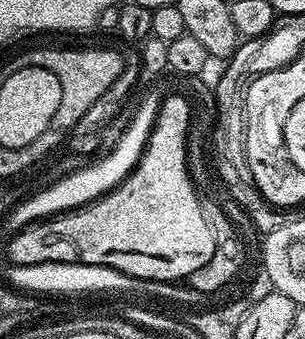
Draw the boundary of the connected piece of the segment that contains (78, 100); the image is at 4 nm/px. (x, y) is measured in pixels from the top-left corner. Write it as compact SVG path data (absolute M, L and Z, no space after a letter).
M119 48L115 49L28 49L23 53L17 52L16 65L24 67L46 67L46 71L51 71L58 78L58 83L62 83L62 103L58 103L58 111L54 111L52 128L61 131L72 129L86 115L90 107L106 94L106 91L113 86L114 81L122 75L124 71L123 54Z

